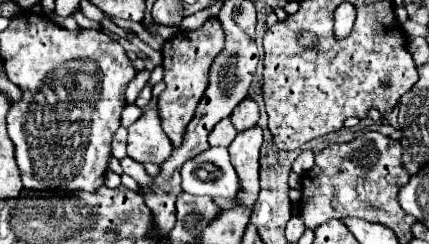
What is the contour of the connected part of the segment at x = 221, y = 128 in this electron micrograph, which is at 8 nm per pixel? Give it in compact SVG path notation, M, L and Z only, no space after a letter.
M223 120L223 124L217 124L209 136L209 144L211 146L229 146L231 140L237 136L235 126L231 124L231 120Z

